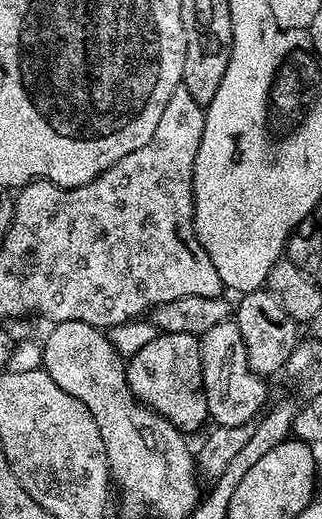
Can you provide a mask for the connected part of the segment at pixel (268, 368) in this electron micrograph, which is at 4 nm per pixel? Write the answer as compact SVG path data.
M270 289L250 290L238 300L239 306L237 302L233 310L233 321L241 332L241 340L245 340L247 362L252 372L260 376L268 376L267 374L277 373L279 369L282 371L300 341L300 327L293 320L293 316L289 316L289 312L281 304L278 296L272 294Z

